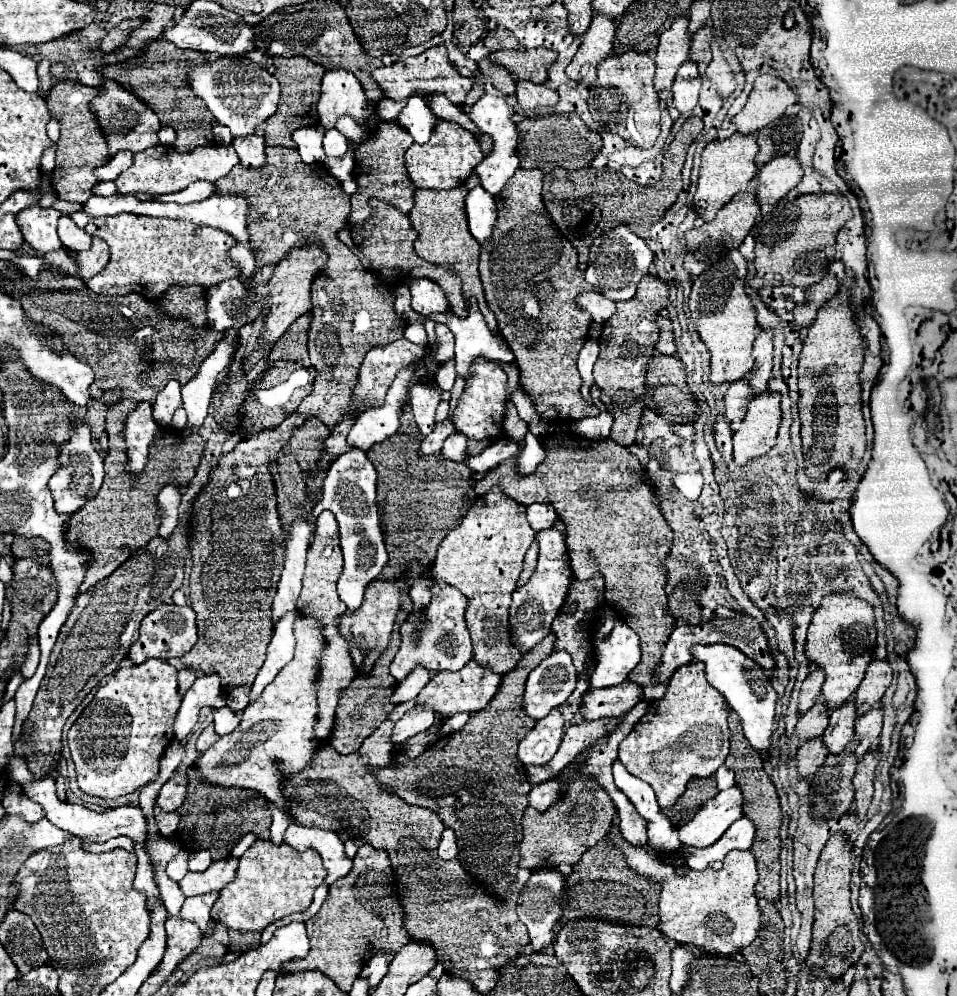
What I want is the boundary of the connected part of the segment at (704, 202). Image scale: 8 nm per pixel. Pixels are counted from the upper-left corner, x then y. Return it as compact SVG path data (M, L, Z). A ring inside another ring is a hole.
M733 134L727 140L715 140L709 142L705 146L705 150L701 152L701 170L699 170L699 182L697 182L697 192L693 196L693 210L697 212L697 216L705 222L713 220L717 210L723 208L737 192L745 192L749 182L755 178L757 174L757 166L753 162L755 154L757 154L757 142L755 136L741 136L741 134Z

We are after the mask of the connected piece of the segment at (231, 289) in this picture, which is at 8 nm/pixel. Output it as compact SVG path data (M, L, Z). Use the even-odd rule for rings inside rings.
M239 278L225 280L207 290L207 316L217 332L241 328L261 314L261 306L251 302L255 292L247 290Z

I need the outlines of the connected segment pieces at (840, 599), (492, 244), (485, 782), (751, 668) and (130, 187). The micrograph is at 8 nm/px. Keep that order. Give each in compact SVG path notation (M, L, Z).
M827 596L821 602L807 630L805 656L825 672L821 696L827 710L843 706L857 690L863 680L867 664L873 660L875 646L875 616L873 608L855 596Z
M517 170L511 176L511 180L505 184L505 188L495 196L499 216L493 226L491 238L481 244L479 272L481 272L481 282L487 294L485 296L487 304L495 312L499 330L515 354L515 360L521 372L521 378L519 378L521 386L525 388L525 392L529 392L529 398L535 404L535 410L547 422L567 420L567 418L577 422L581 418L599 414L599 410L587 404L579 392L581 376L577 372L577 356L587 340L585 332L593 318L587 312L581 312L575 304L575 296L579 292L589 290L589 288L597 290L597 288L587 284L583 278L583 272L577 270L577 250L559 232L553 218L545 210L545 204L541 198L543 176L541 170Z
M549 634L547 638L541 640L541 644L537 644L533 650L523 654L517 666L503 676L501 690L497 692L495 700L489 702L487 708L473 712L469 716L469 722L461 730L457 730L453 736L439 738L433 744L433 748L427 748L417 758L407 758L405 754L395 752L393 756L401 756L401 758L393 758L389 766L373 770L373 776L377 778L377 782L381 786L391 788L391 792L395 792L401 800L413 806L429 808L435 814L439 814L445 828L451 828L457 836L457 848L459 848L457 858L461 866L465 868L465 872L473 876L475 882L487 892L491 892L497 900L507 898L505 892L513 886L513 880L519 870L519 844L523 836L521 818L527 808L527 792L531 790L531 784L523 778L525 766L517 758L517 744L521 742L521 736L525 736L525 732L529 732L529 728L533 728L533 724L537 722L531 716L525 716L527 714L523 708L525 680L527 680L527 674L543 658L551 654L553 640L555 638Z
M693 644L691 654L695 660L705 664L705 676L707 682L717 688L727 704L739 714L741 718L741 726L745 732L745 738L749 740L749 744L759 750L759 752L767 752L769 750L769 738L773 734L773 718L775 718L775 702L777 702L777 692L773 690L765 670L755 664L749 656L745 656L743 652L739 652L733 646L727 644Z
M157 144L143 152L137 152L133 156L133 164L121 172L115 178L117 194L167 194L167 192L179 192L187 188L195 180L207 180L217 182L219 178L227 176L229 170L239 162L239 156L235 154L233 146L199 146L191 152L177 152L173 146Z

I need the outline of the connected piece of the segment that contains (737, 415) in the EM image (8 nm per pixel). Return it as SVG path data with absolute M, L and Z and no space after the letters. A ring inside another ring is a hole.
M739 380L737 384L731 384L723 402L725 402L725 420L731 424L737 424L745 412L747 412L747 404L751 402L753 392L749 392L749 386L745 384L745 380Z

